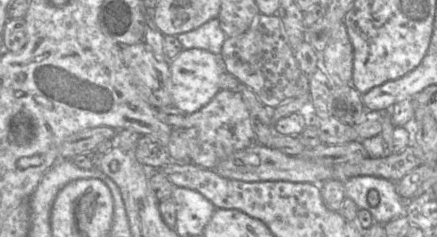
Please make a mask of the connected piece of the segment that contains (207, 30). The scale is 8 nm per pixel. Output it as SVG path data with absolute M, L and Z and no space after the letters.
M213 18L194 30L177 35L177 38L184 49L203 49L220 55L226 35L218 18Z

